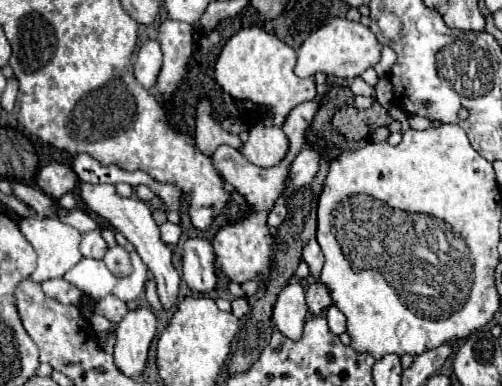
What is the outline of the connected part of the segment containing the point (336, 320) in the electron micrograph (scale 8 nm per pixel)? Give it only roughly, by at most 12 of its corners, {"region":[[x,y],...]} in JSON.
{"region":[[328,308],[330,332],[336,336],[346,332],[346,318],[336,310]]}

